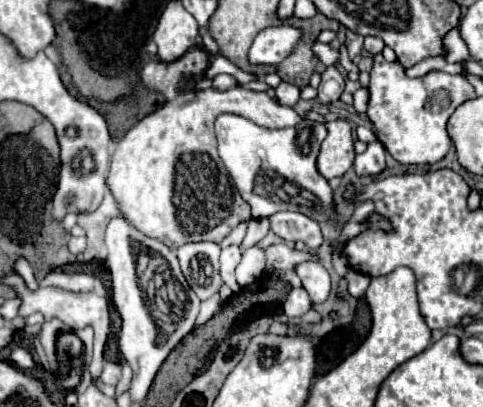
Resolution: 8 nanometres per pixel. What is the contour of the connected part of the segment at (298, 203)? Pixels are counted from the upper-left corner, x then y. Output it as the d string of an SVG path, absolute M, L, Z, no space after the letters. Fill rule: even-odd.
M221 114L215 120L215 134L219 142L219 156L233 178L233 184L241 198L251 204L253 218L267 218L275 212L281 210L293 210L293 212L303 212L305 216L323 222L329 218L335 218L333 212L333 190L329 188L329 182L317 174L317 154L319 146L327 136L327 126L323 122L311 122L303 118L297 126L291 128L279 128L279 130L269 130L261 128L249 120L243 120L241 116L231 116L231 114Z

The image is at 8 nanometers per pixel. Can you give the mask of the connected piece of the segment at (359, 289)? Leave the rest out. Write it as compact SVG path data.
M349 270L349 272L345 274L345 278L347 278L347 282L349 282L349 294L351 294L353 298L361 298L361 296L365 294L367 286L369 286L369 276L367 276L367 274L361 274L361 272L357 272L357 270Z

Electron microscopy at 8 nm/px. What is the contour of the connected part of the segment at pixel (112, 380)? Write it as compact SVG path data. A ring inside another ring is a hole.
M107 362L105 368L103 368L103 372L101 372L101 380L105 384L115 386L119 382L119 378L121 378L121 366L115 364L115 362Z

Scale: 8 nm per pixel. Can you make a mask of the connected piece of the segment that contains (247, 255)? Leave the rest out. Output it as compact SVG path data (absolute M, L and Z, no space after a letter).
M253 246L243 252L243 258L235 270L239 284L249 286L259 280L261 272L265 270L265 250L259 246Z

